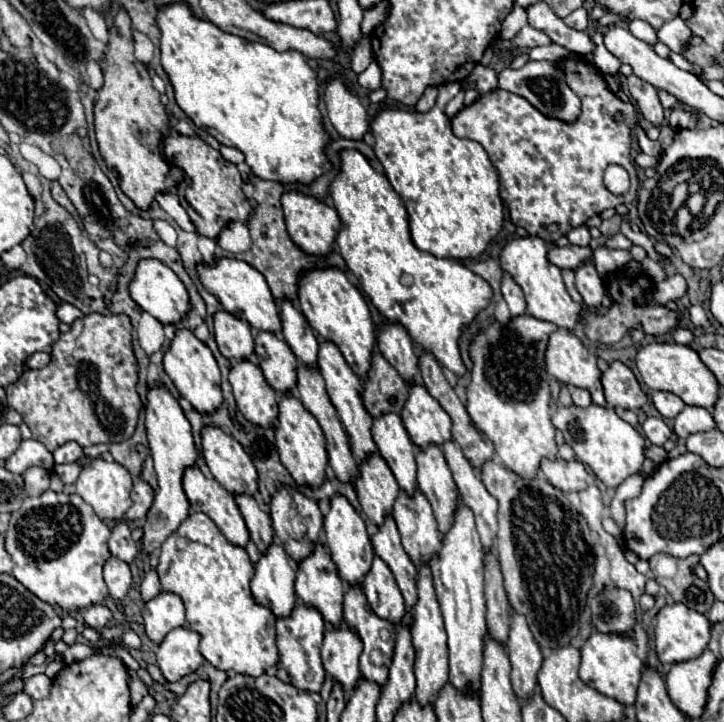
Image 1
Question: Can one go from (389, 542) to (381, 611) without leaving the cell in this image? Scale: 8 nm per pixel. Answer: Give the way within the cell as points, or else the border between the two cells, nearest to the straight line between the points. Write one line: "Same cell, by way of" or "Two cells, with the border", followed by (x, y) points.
Two cells, with the border (375, 556), (381, 557), (388, 564), (402, 592), (406, 608), (406, 614), (402, 621)

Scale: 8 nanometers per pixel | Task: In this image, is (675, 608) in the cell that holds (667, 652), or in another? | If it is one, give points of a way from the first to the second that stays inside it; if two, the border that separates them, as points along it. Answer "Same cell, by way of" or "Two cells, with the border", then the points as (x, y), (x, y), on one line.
Same cell, by way of (669, 653), (672, 640)

